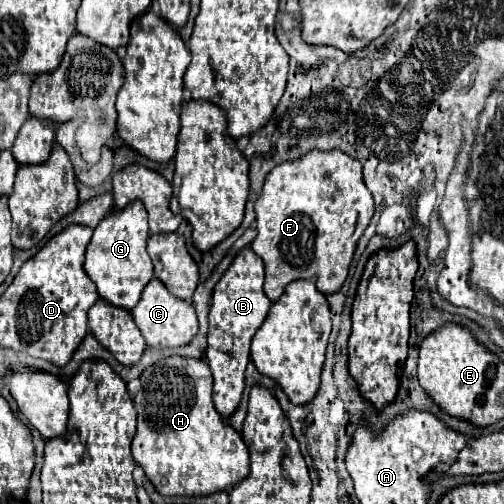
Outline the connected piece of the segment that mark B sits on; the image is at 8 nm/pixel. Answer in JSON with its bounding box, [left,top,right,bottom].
[206,246,272,418]

